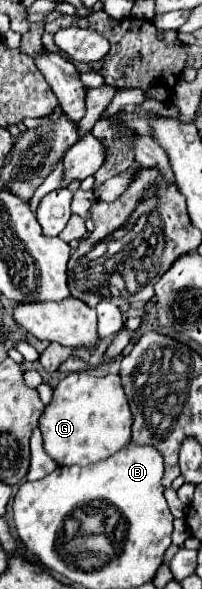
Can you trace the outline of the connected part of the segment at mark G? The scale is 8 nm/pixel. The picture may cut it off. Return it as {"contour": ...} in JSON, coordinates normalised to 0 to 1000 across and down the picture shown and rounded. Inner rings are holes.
{"contour":[[[421,630],[342,633],[262,660],[262,677],[223,691],[193,728],[213,735],[213,759],[292,789],[441,793],[540,779],[629,752],[649,752],[649,698],[589,637],[460,640]]]}

